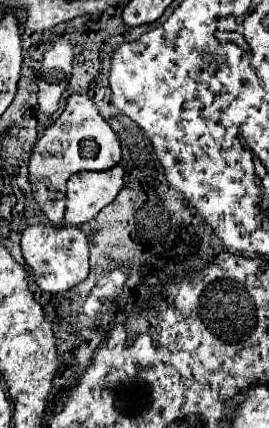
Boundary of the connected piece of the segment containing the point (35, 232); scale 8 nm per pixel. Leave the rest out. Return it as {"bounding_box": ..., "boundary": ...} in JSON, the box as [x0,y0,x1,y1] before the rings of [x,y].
{"bounding_box":[22,224,90,292],"boundary":[[[34,224],[22,232],[22,254],[26,264],[32,268],[34,280],[44,292],[64,292],[82,280],[90,270],[88,238],[78,226],[54,226]]]}

